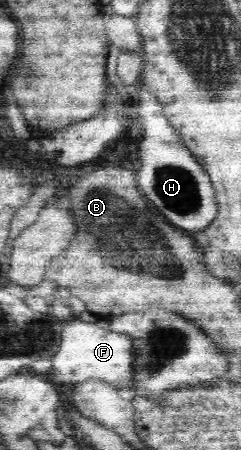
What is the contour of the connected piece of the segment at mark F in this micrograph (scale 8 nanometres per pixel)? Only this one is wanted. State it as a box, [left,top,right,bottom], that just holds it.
[50,317,135,388]

